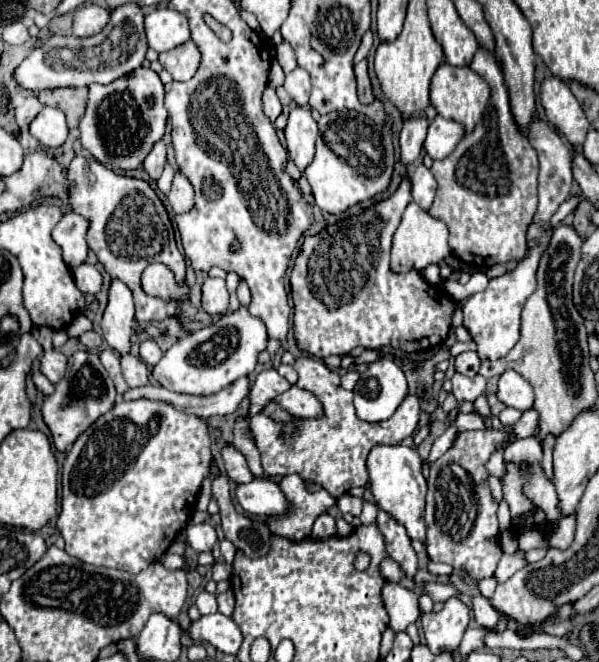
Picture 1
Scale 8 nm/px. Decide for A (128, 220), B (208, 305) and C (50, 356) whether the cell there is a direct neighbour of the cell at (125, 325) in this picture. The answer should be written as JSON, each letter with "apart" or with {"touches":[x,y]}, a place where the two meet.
{"A":{"touches":[131,294]},"B":"apart","C":"apart"}

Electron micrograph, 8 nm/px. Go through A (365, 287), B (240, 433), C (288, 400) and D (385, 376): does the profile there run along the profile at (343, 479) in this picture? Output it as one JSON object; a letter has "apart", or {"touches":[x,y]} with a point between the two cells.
{"A":{"touches":[317,357]},"B":{"touches":[259,452]},"C":{"touches":[315,398]},"D":{"touches":[368,420]}}

